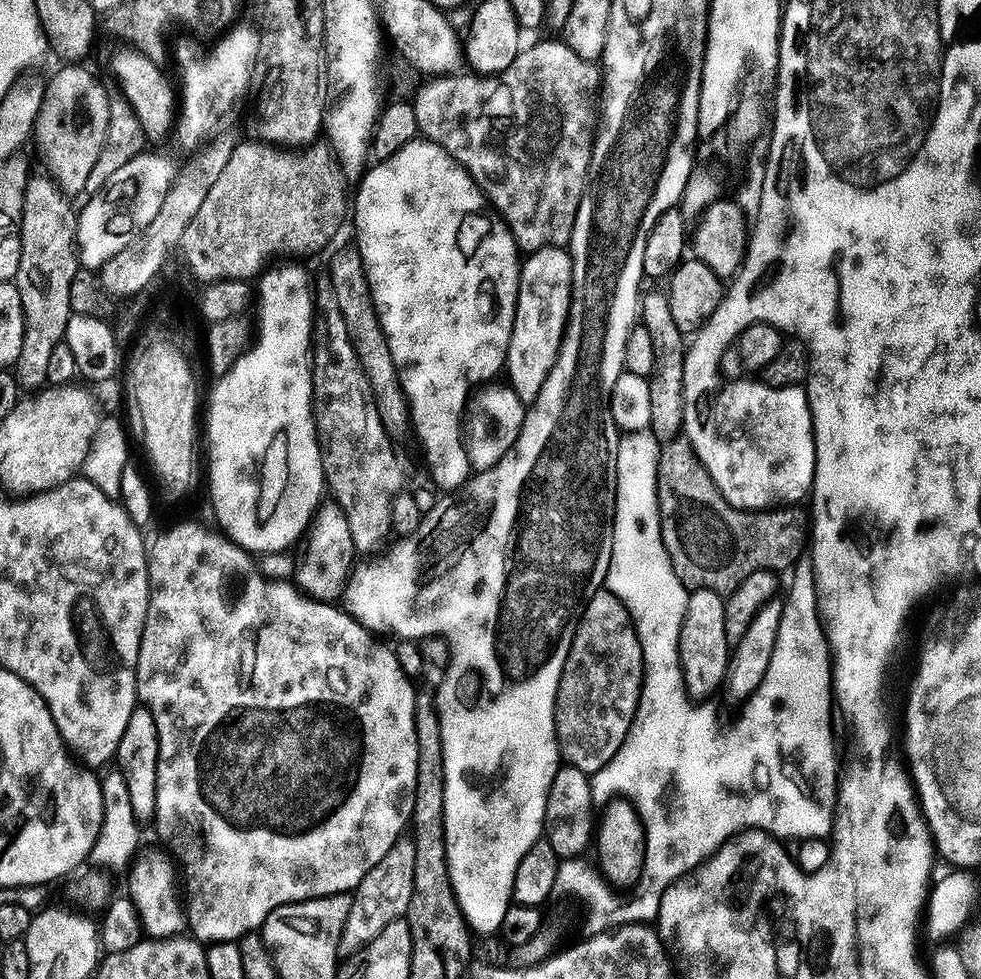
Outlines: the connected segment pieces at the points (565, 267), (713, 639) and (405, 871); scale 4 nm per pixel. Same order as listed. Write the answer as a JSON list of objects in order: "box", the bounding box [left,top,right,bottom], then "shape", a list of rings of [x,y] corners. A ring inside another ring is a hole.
[{"box":[506,246,574,406],"shape":[[[555,246],[531,253],[523,261],[520,270],[520,289],[516,299],[514,330],[508,347],[506,377],[512,383],[509,384],[511,391],[516,392],[520,402],[527,406],[533,405],[539,398],[546,380],[550,378],[551,371],[558,362],[574,303],[572,268],[572,256],[563,247]]]},{"box":[678,591,730,697],"shape":[[[693,591],[691,593],[688,613],[685,616],[685,622],[681,628],[681,636],[678,641],[678,647],[680,647],[678,663],[688,664],[688,684],[692,684],[692,692],[711,692],[715,697],[725,687],[729,672],[730,647],[727,642],[724,611],[725,601],[718,593],[706,591]]]},{"box":[340,839,416,955],"shape":[[[401,839],[390,853],[362,880],[353,893],[350,918],[343,928],[340,951],[345,955],[355,955],[370,943],[390,923],[405,919],[414,894],[414,874],[416,873],[416,846],[411,839]]]}]

